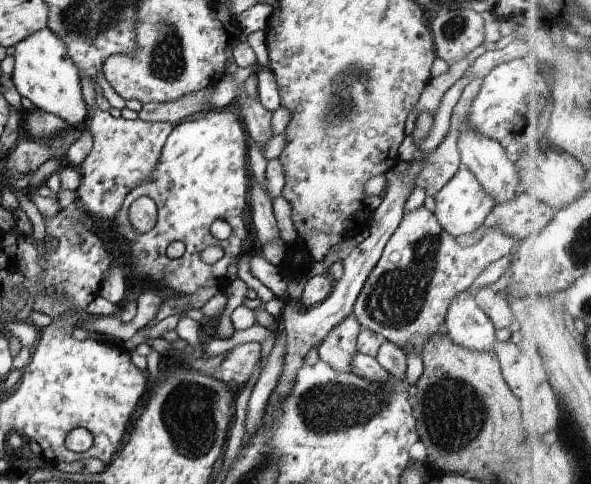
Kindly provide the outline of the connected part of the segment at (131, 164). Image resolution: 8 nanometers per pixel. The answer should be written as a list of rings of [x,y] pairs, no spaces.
[[[82,76],[80,81],[86,110],[89,108],[92,110],[92,120],[88,130],[93,138],[93,147],[86,160],[79,166],[81,181],[75,190],[76,200],[100,225],[104,220],[107,224],[112,224],[126,195],[153,179],[162,147],[175,125],[112,117],[108,111],[101,111],[98,108],[92,82],[90,76]]]

